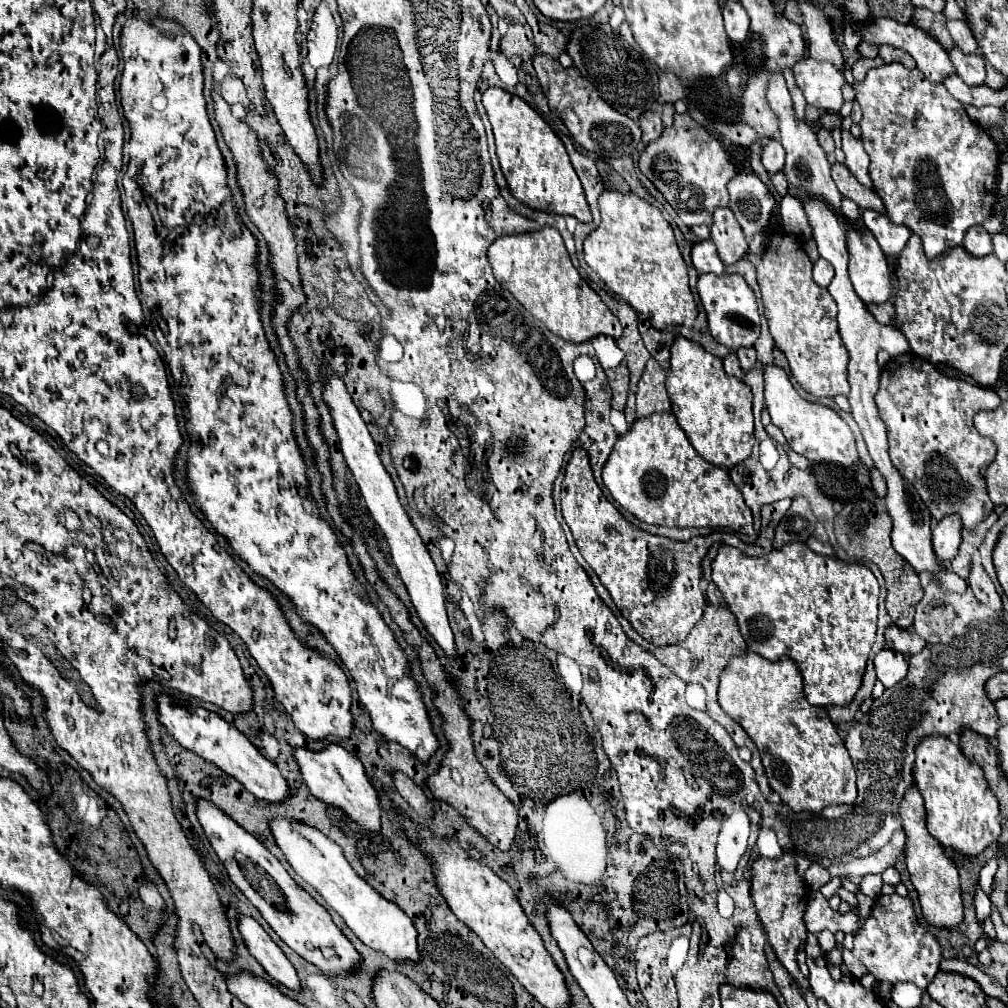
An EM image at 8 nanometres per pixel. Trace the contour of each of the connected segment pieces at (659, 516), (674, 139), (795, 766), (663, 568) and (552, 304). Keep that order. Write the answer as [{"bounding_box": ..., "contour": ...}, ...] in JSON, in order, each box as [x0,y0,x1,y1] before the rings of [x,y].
[{"bounding_box":[603,413,753,533],"contour":[[[653,413],[637,419],[631,429],[617,439],[603,467],[603,483],[613,499],[643,523],[665,527],[725,527],[735,533],[749,533],[753,527],[751,509],[745,505],[743,495],[735,489],[729,471],[707,463],[693,449],[673,413]]]},{"bounding_box":[639,113,735,227],"contour":[[[689,113],[675,115],[673,125],[665,127],[663,135],[645,147],[639,157],[639,169],[663,193],[687,227],[709,227],[713,223],[715,207],[729,205],[727,183],[735,177],[735,166],[727,159],[721,143],[705,127],[693,121]]]},{"bounding_box":[719,651,857,813],"contour":[[[753,651],[733,657],[721,673],[719,705],[753,739],[771,789],[793,811],[819,813],[827,805],[855,801],[857,787],[851,757],[825,707],[811,705],[805,699],[803,679],[793,659],[769,661]]]},{"bounding_box":[561,447,709,645],"contour":[[[581,447],[573,451],[565,469],[561,509],[581,555],[633,629],[653,645],[681,643],[707,605],[701,591],[699,561],[709,549],[709,539],[693,537],[687,543],[675,543],[631,525],[595,483],[589,457]]]},{"bounding_box":[487,227,621,343],"contour":[[[543,227],[533,233],[523,233],[523,235],[503,235],[493,241],[493,245],[487,251],[491,269],[495,279],[509,291],[513,297],[539,321],[547,325],[547,329],[555,335],[559,335],[565,341],[571,343],[583,343],[591,341],[597,335],[609,335],[613,339],[621,337],[621,323],[619,319],[607,309],[607,305],[599,299],[599,295],[581,279],[579,271],[573,267],[569,253],[565,249],[563,237],[559,235],[557,229],[553,227]]]}]

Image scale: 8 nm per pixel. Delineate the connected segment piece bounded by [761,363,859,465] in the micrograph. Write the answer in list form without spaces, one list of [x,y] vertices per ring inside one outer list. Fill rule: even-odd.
[[[773,363],[763,365],[761,373],[765,379],[765,407],[771,415],[771,423],[783,431],[787,445],[795,453],[807,457],[809,461],[833,461],[841,465],[853,465],[859,459],[849,425],[831,407],[803,399],[795,391],[787,373]]]

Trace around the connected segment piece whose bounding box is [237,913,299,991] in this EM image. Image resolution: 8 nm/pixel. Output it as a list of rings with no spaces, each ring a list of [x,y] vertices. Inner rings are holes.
[[[239,913],[239,931],[243,935],[243,941],[249,949],[249,953],[261,963],[261,967],[281,985],[299,991],[299,977],[285,957],[285,953],[277,947],[277,943],[267,935],[267,931],[249,915]]]

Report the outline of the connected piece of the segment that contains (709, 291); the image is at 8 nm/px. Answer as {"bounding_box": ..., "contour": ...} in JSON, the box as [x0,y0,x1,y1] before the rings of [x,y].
{"bounding_box":[697,273,759,351],"contour":[[[731,273],[699,275],[697,293],[707,311],[709,331],[717,343],[727,345],[731,351],[735,351],[739,347],[751,347],[757,341],[759,337],[757,301],[755,301],[753,289],[745,283],[741,275],[731,275]]]}

